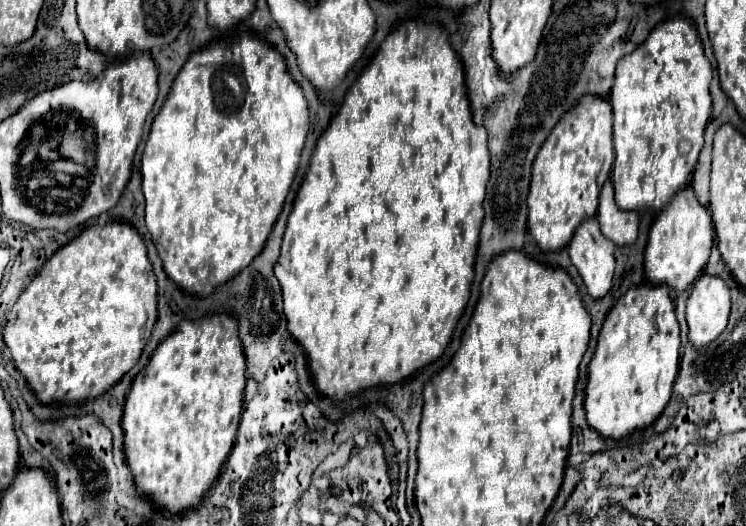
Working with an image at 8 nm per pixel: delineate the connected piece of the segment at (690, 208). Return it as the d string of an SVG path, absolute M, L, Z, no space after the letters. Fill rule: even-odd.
M690 186L682 188L682 192L678 192L678 196L670 200L670 204L666 204L666 208L656 216L654 224L650 226L648 244L644 252L646 278L652 284L666 284L672 290L690 288L708 262L712 242L714 242L712 216L698 202Z

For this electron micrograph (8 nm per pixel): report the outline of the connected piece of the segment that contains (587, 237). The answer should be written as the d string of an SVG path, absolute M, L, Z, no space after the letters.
M596 218L584 220L574 232L568 254L572 264L578 268L588 294L592 298L602 298L610 290L612 274L614 274L614 250L616 244L610 244L606 236L602 236Z

